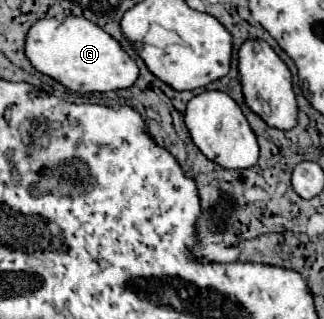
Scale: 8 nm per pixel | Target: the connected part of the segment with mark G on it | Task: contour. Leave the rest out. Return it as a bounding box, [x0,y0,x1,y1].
[25,16,139,94]

